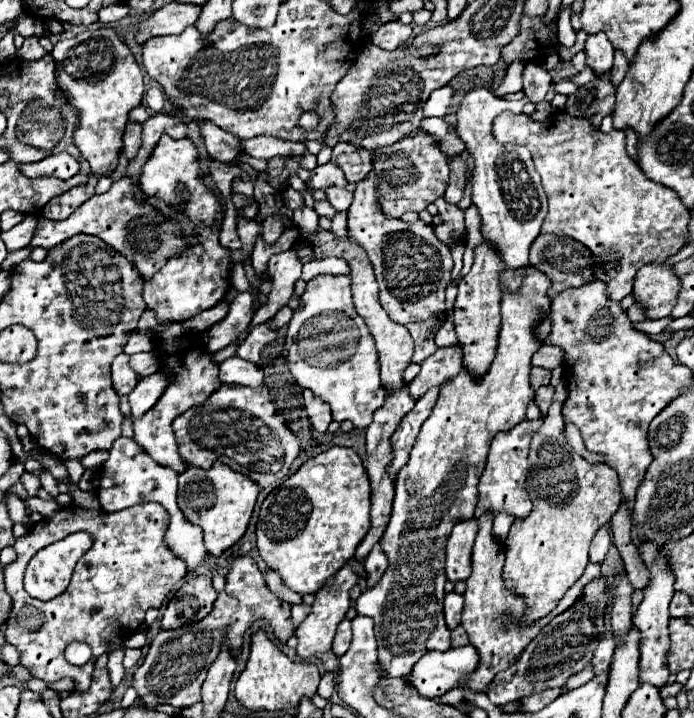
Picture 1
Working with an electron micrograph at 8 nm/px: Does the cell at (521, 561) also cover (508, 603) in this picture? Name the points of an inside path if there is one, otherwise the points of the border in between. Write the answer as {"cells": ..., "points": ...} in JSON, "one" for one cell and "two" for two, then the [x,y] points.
{"cells":"two","points":[[503,541],[505,548],[503,577],[506,581],[506,586],[513,593],[526,597],[527,623],[534,623],[536,620],[546,616]]}

